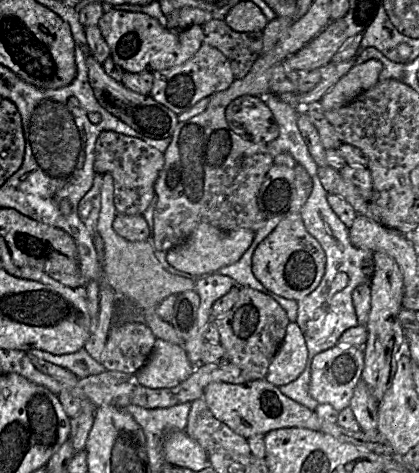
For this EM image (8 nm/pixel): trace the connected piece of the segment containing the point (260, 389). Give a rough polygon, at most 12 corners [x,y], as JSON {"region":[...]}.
{"region":[[265,379],[212,382],[202,397],[246,439],[298,427],[395,455],[378,430],[326,421]]}

